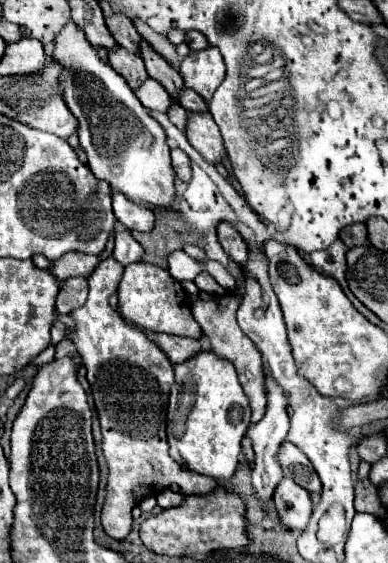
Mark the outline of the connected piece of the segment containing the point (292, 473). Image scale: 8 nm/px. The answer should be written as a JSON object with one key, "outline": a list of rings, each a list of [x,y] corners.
{"outline":[[[286,440],[280,446],[278,460],[282,464],[286,478],[292,478],[296,484],[306,488],[308,492],[320,492],[322,490],[322,482],[320,482],[314,466],[312,466],[312,462],[306,458],[306,454],[302,450],[298,450],[298,446],[294,446],[292,442]]]}

